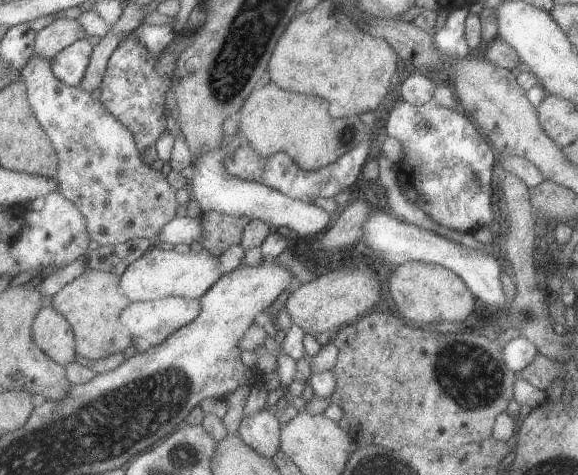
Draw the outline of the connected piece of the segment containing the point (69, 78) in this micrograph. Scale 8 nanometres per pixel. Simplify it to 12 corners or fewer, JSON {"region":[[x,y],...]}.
{"region":[[74,41],[50,61],[52,74],[79,86],[93,47]]}

